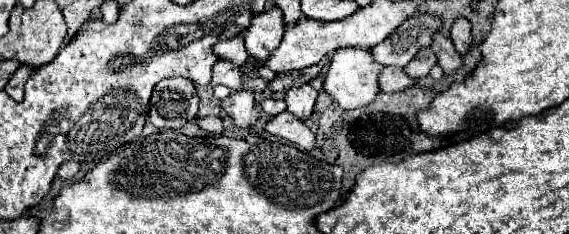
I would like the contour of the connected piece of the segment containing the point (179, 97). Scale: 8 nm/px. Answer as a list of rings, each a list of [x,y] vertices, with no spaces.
[[[186,79],[160,81],[150,97],[148,119],[158,129],[178,129],[198,115],[196,87]]]

